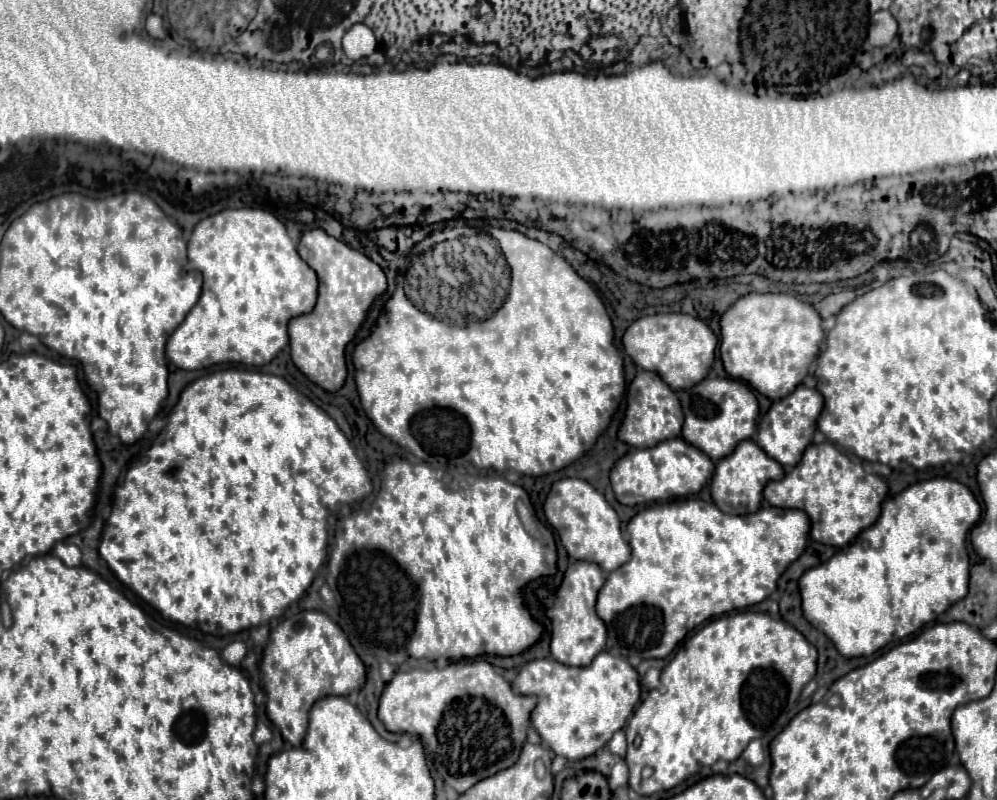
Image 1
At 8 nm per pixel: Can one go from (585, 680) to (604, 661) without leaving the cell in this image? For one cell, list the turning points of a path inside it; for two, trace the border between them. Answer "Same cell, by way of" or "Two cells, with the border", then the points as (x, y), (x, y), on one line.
Same cell, by way of (588, 680)

